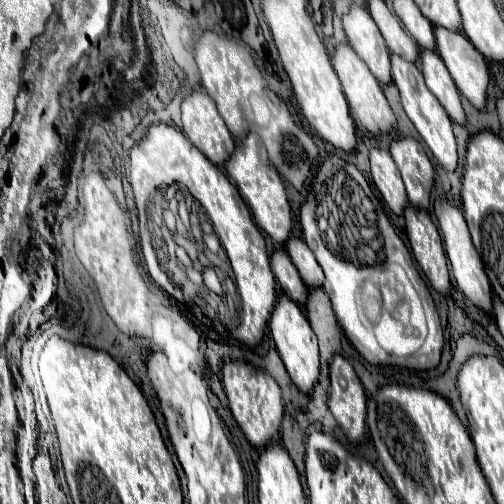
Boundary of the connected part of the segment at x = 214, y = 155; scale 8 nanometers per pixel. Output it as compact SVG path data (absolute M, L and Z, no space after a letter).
M194 88L182 102L182 128L190 142L216 166L224 164L234 152L234 138L222 120L216 102L204 92Z

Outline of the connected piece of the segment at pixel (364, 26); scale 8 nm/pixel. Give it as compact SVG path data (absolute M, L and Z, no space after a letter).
M352 4L350 12L342 16L342 22L348 42L352 44L356 54L368 64L378 82L380 84L392 82L390 52L384 44L380 30L376 28L376 22L372 20L372 16L368 16L368 10L364 6Z

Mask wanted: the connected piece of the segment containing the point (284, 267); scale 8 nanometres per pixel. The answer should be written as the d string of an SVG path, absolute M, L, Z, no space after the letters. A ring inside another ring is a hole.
M278 248L274 250L272 258L270 258L270 264L272 264L272 270L274 270L274 276L276 280L280 282L282 290L298 304L304 304L306 296L308 296L308 288L306 284L302 282L296 266L292 264L288 252L284 248Z

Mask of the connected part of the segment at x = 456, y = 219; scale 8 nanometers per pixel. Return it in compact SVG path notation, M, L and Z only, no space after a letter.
M446 196L436 200L434 204L434 212L436 212L436 218L438 218L438 224L440 224L440 230L442 230L442 238L444 238L444 248L446 248L446 254L450 258L450 264L452 264L452 274L456 278L456 284L458 288L466 294L466 298L470 302L474 302L478 308L486 310L486 312L492 312L492 286L490 286L490 280L484 272L484 264L480 260L480 254L476 252L474 244L472 244L472 238L470 238L470 232L468 232L468 226L466 226L466 220L464 220L464 214L462 214L462 208L458 208L454 202L450 202Z

